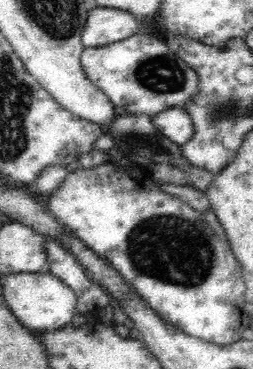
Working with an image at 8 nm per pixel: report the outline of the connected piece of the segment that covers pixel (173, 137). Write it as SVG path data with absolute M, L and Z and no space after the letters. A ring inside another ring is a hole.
M170 107L152 115L154 126L171 142L182 146L194 135L194 122L186 108Z

